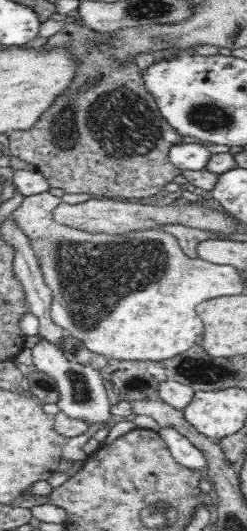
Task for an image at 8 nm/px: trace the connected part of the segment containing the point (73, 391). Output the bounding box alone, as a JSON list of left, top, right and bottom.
[32,338,117,425]

